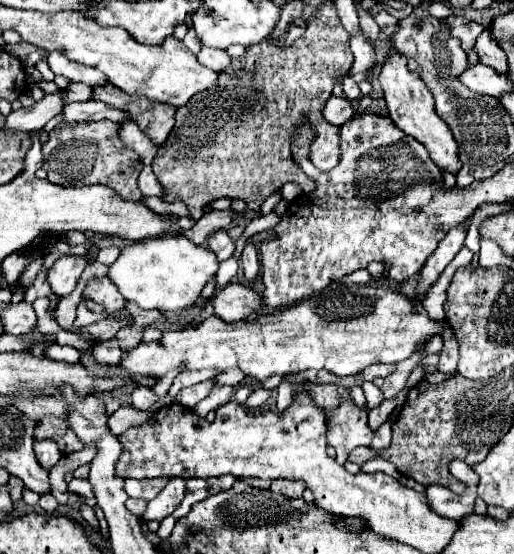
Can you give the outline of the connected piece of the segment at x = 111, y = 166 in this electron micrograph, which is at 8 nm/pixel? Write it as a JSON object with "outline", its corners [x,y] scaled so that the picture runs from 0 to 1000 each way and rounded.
{"outline":[[[220,218],[111,226],[95,240],[95,255],[84,262],[84,301],[91,309],[91,323],[123,338],[204,334],[220,341],[235,359],[267,363],[274,356],[274,345],[267,338],[267,316],[278,298],[270,283],[232,255],[228,222]]]}

